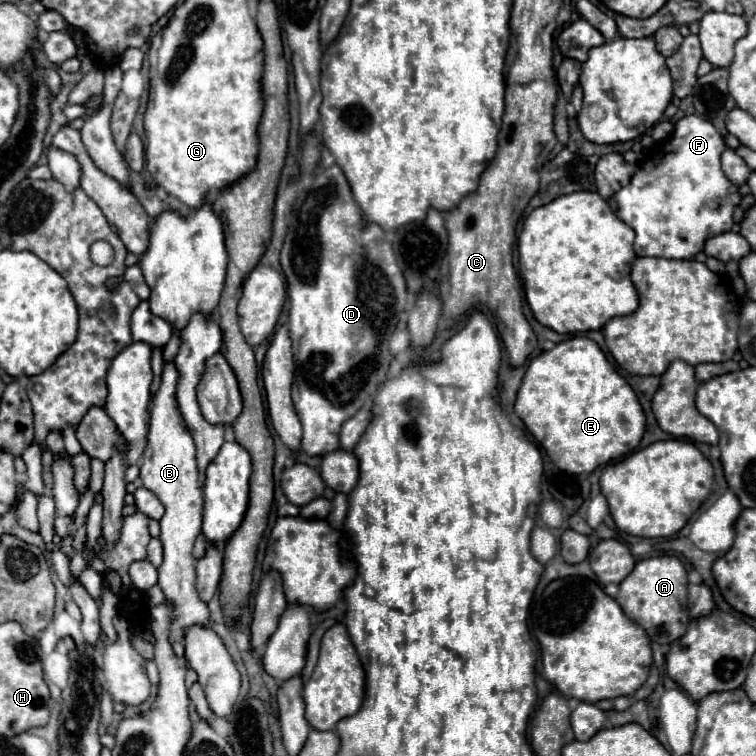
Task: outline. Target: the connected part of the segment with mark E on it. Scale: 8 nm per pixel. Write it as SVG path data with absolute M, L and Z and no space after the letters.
M586 336L568 338L528 364L514 402L514 412L526 424L526 430L534 440L548 452L550 460L570 474L594 472L602 464L620 460L638 446L646 425L642 406L630 384L614 370L598 344Z

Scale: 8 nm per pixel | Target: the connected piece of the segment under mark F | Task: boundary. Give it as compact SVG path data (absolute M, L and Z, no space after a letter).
M696 114L684 116L676 122L670 140L660 148L654 168L638 170L630 184L608 200L612 212L636 232L636 256L690 260L704 248L710 236L732 228L732 210L740 202L740 196L720 168L724 150L722 136L708 120Z

